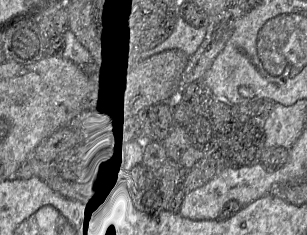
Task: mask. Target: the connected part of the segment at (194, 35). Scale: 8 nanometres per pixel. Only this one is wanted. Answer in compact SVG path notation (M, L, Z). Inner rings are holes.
M179 17L167 39L152 50L152 56L162 52L176 50L182 51L190 57L197 52L205 37L205 28L194 28Z

